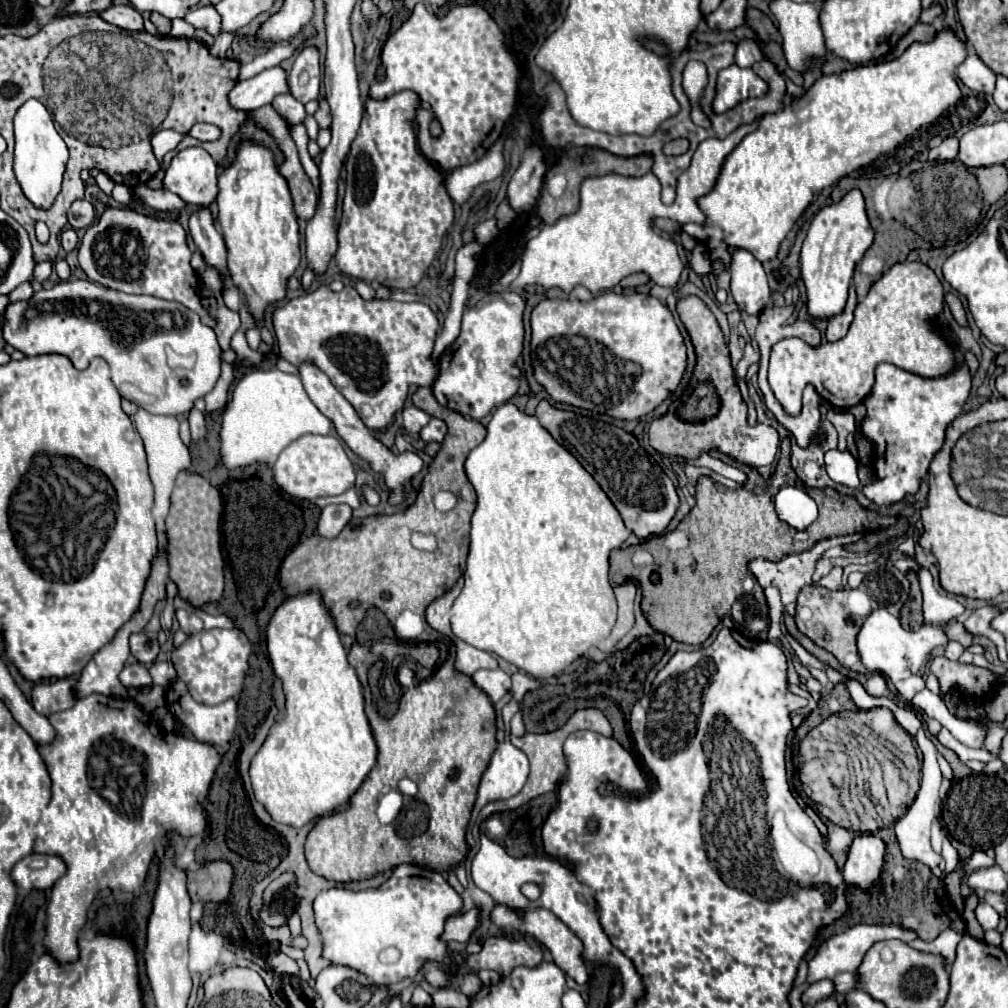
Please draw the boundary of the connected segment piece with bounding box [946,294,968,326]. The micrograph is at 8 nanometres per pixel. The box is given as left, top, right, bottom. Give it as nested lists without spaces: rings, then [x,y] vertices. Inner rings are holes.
[[[946,294],[946,304],[948,304],[952,316],[956,318],[956,322],[958,322],[960,326],[968,326],[968,322],[966,322],[966,312],[964,312],[964,306],[962,306],[960,298],[954,296],[954,294]]]

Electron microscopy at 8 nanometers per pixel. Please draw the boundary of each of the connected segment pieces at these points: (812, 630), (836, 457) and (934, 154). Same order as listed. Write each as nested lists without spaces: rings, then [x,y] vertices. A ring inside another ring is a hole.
[[[810,584],[810,586],[804,586],[800,590],[800,596],[798,596],[798,608],[796,608],[796,626],[802,634],[806,634],[814,644],[818,644],[820,648],[832,652],[838,662],[848,668],[848,670],[854,670],[854,672],[860,672],[860,674],[866,677],[870,676],[870,672],[866,670],[865,666],[860,662],[860,656],[858,656],[858,650],[856,650],[856,636],[864,624],[864,616],[856,614],[852,608],[850,608],[850,602],[848,602],[848,596],[850,596],[850,590],[828,590],[828,588],[822,588],[822,586],[816,586],[816,584]],[[808,608],[810,610],[810,616],[808,620],[802,620],[800,618],[800,610]]]
[[[840,450],[826,452],[826,470],[834,482],[848,486],[848,488],[860,488],[858,464],[852,458],[852,454],[840,452]]]
[[[946,138],[938,148],[932,148],[928,154],[928,160],[942,160],[942,162],[952,162],[958,156],[958,140],[956,138]]]

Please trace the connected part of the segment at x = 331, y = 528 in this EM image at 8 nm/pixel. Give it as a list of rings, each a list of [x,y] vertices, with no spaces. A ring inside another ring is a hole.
[[[326,506],[318,520],[318,532],[324,538],[336,538],[340,530],[348,524],[350,506]]]

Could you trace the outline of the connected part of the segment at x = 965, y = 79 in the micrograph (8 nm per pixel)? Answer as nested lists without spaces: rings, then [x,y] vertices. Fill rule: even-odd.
[[[970,52],[966,56],[966,60],[958,66],[956,74],[958,74],[960,82],[974,92],[982,92],[982,94],[992,94],[994,92],[996,74],[974,52]]]

